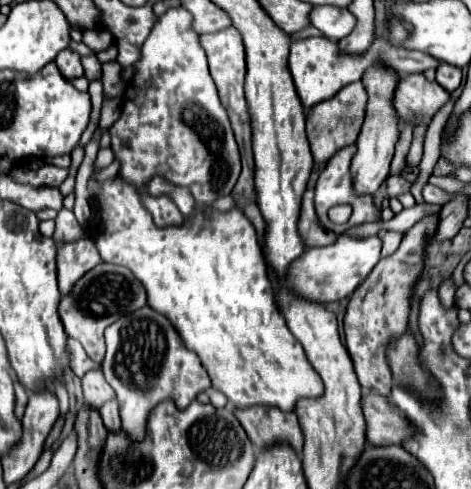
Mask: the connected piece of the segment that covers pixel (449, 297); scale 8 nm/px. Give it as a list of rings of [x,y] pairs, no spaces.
[[[445,279],[439,287],[439,301],[441,301],[441,307],[443,309],[451,309],[455,305],[455,285],[451,279]]]

